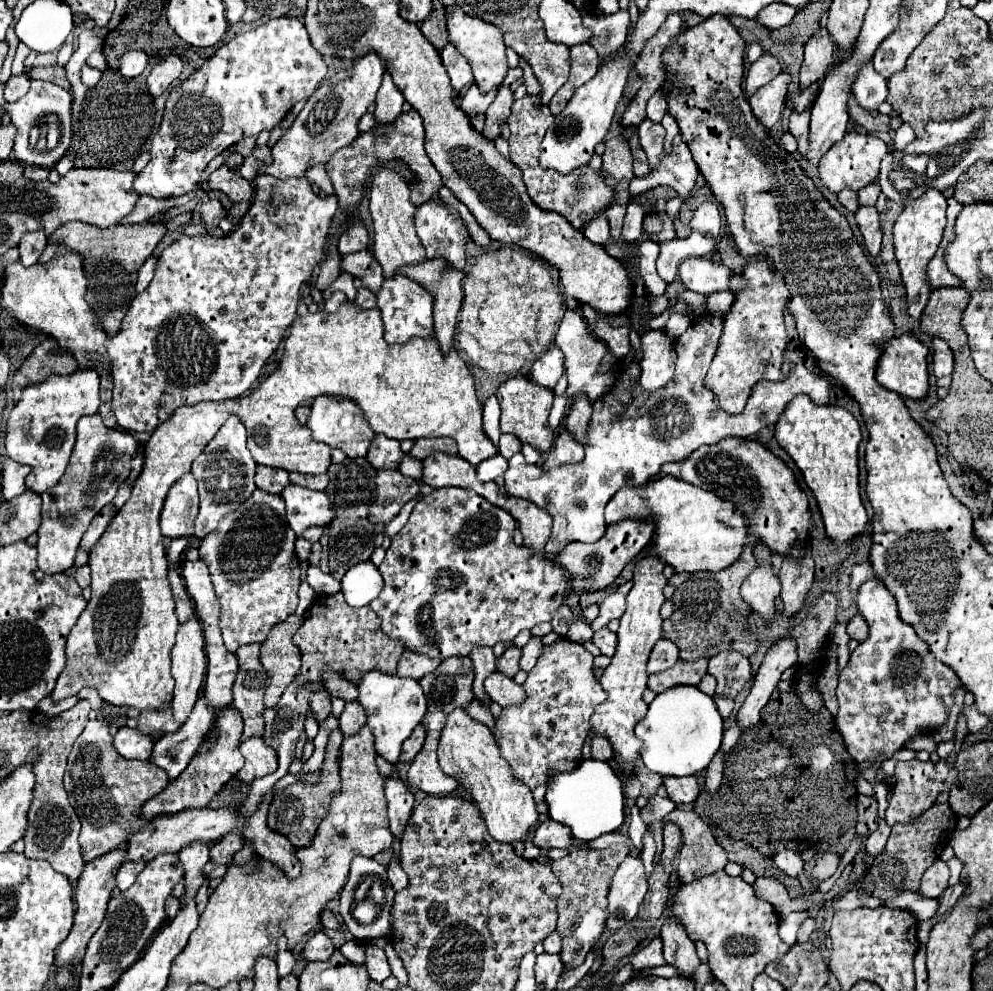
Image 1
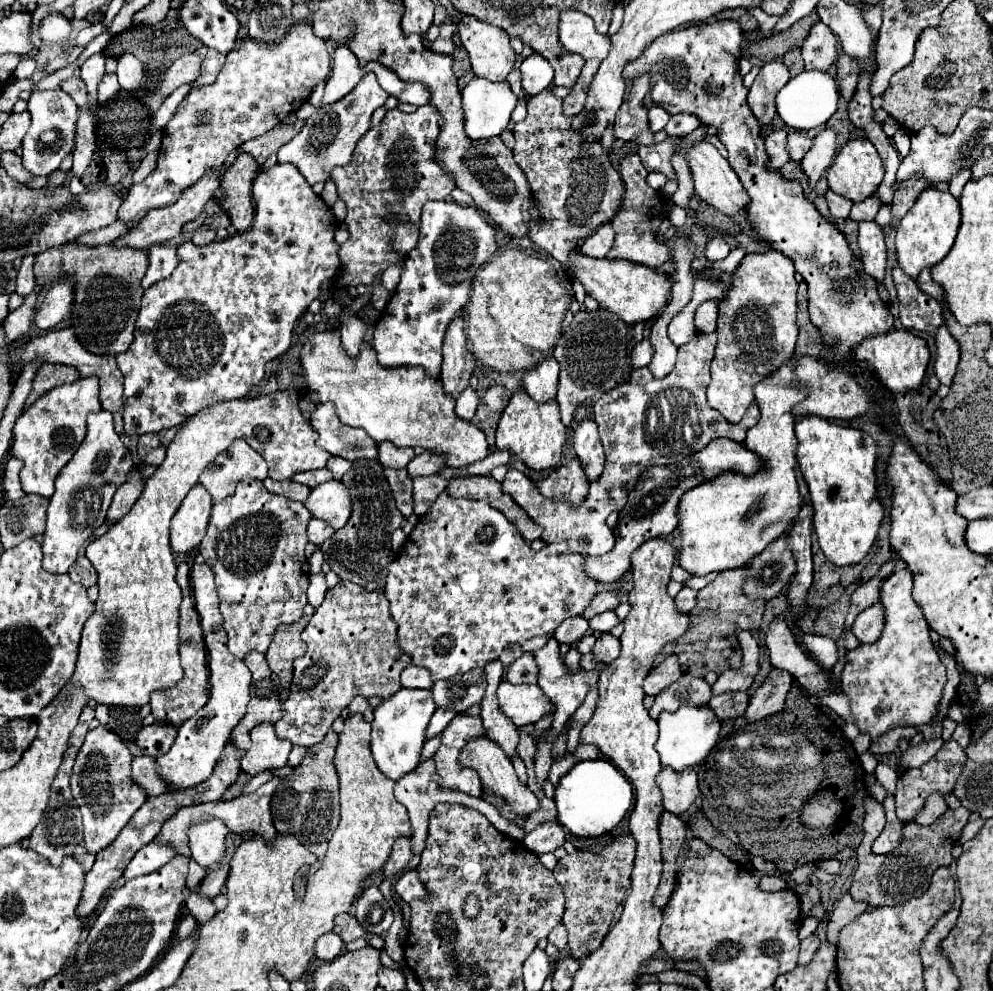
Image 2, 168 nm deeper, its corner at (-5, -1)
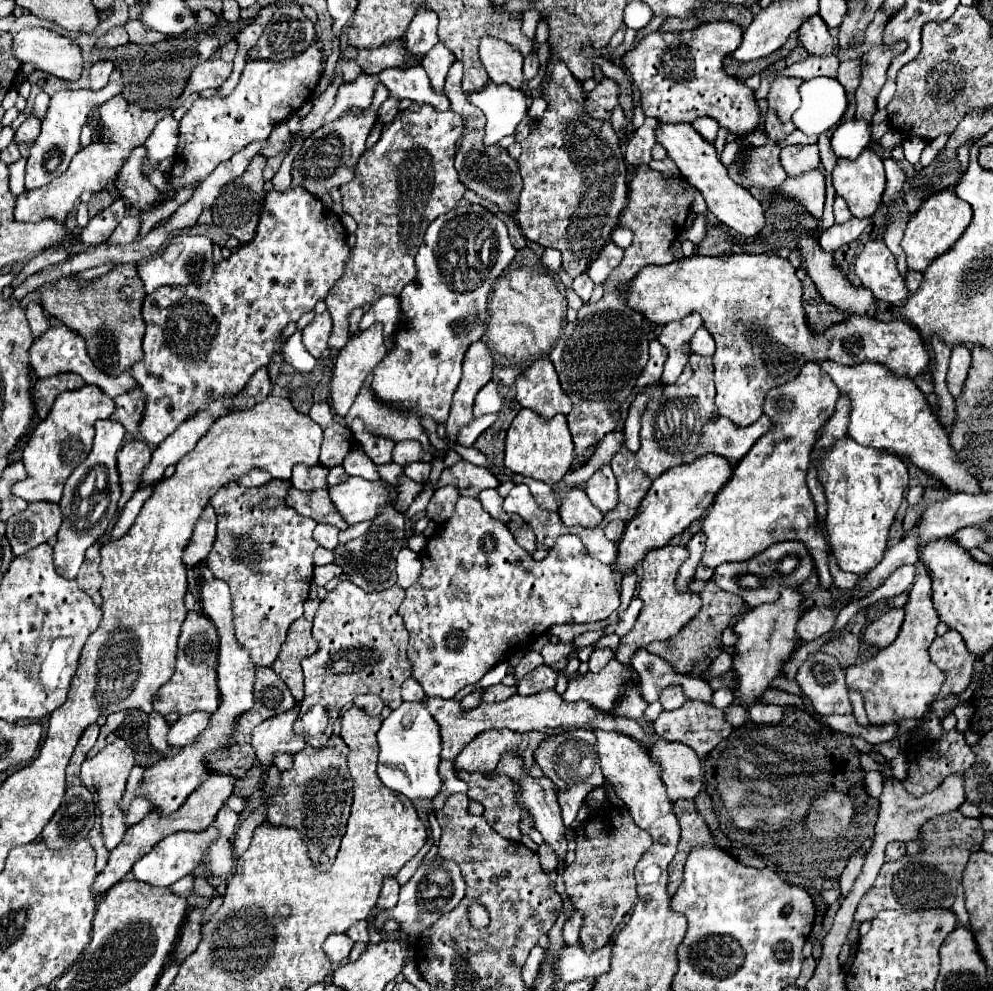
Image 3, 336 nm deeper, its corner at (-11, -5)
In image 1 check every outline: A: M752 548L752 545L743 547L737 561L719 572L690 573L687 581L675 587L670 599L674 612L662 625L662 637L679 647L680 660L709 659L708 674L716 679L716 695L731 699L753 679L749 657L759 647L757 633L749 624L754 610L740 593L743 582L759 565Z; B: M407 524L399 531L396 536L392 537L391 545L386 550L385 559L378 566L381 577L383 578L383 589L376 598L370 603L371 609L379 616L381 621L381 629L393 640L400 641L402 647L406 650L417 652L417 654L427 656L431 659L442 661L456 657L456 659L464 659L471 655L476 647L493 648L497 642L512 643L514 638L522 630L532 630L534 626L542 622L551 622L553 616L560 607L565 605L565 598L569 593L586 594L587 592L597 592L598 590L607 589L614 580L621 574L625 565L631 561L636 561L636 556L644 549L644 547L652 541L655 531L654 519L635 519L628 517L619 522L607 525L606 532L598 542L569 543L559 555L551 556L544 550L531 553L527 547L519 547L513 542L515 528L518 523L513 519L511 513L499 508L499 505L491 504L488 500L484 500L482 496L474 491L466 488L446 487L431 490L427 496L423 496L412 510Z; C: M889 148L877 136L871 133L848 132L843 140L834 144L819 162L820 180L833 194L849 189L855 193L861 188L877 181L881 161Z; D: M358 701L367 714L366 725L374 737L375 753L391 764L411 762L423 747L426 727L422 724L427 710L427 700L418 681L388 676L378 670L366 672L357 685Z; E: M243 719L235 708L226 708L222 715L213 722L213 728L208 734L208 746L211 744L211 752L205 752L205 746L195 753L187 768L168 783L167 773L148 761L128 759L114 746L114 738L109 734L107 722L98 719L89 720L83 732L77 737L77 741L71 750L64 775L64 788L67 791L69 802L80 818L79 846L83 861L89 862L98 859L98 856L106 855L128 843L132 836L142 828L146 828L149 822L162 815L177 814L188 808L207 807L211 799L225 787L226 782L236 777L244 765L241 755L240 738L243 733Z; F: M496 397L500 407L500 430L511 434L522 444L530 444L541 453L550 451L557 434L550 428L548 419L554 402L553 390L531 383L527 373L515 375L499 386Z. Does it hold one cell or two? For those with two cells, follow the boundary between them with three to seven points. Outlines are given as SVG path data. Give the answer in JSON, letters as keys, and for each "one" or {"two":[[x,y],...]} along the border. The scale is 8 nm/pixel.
{"A":{"two":[[748,657],[736,649],[729,649],[727,651],[719,651],[709,659]]},"B":{"two":[[555,556],[554,558],[563,566],[569,577],[571,592]]},"C":"one","D":{"two":[[421,723],[414,728],[402,743],[399,761]]},"E":{"two":[[168,783],[139,808],[139,813],[148,822]]},"F":"one"}

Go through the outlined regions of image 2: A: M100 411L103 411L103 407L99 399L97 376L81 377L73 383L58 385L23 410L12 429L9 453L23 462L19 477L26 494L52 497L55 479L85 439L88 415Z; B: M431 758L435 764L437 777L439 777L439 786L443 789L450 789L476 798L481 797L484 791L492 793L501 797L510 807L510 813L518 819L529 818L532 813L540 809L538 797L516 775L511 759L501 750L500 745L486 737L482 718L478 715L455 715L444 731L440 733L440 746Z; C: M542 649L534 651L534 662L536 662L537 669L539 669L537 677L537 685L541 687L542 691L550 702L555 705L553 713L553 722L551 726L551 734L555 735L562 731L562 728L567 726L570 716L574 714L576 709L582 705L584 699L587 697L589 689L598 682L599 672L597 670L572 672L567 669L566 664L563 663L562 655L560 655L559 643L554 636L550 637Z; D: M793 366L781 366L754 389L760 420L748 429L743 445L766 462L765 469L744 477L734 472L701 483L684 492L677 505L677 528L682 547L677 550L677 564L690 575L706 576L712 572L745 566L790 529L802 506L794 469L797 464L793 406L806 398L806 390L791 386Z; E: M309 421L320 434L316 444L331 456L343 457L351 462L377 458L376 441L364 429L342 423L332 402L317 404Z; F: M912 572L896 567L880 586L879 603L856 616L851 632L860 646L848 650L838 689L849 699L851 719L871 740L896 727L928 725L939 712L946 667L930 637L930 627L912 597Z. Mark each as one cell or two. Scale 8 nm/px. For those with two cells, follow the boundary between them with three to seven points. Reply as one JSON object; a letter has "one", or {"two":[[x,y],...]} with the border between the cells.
{"A":"one","B":{"two":[[484,734],[472,737],[457,756],[463,767],[471,768],[477,774],[483,791]]},"C":"one","D":"one","E":"one","F":{"two":[[879,601],[883,609],[881,633],[875,641],[861,644]]}}

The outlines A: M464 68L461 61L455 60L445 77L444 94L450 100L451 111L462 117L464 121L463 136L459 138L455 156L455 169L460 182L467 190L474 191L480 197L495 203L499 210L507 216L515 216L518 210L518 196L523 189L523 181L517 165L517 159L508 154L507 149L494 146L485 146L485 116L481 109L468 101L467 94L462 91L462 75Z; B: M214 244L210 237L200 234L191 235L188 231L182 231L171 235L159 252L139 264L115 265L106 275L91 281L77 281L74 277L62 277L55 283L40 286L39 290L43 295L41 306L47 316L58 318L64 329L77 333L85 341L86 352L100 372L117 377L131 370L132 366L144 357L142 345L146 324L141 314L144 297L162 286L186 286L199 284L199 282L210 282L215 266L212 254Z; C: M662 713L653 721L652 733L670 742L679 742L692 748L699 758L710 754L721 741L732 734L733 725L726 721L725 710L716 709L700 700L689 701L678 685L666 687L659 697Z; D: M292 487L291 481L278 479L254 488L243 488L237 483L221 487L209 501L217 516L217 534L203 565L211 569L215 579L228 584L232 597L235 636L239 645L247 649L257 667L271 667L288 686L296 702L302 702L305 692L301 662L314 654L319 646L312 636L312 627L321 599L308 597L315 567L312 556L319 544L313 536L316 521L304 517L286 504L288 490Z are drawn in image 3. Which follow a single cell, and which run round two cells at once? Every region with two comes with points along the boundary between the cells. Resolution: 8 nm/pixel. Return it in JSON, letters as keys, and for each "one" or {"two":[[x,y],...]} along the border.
{"A":"one","B":{"two":[[137,264],[136,271],[143,284],[143,291],[146,294]]},"C":{"two":[[686,699],[683,704],[674,710],[662,710]]},"D":{"two":[[308,597],[302,604],[302,614],[287,629],[286,637],[271,666]]}}

